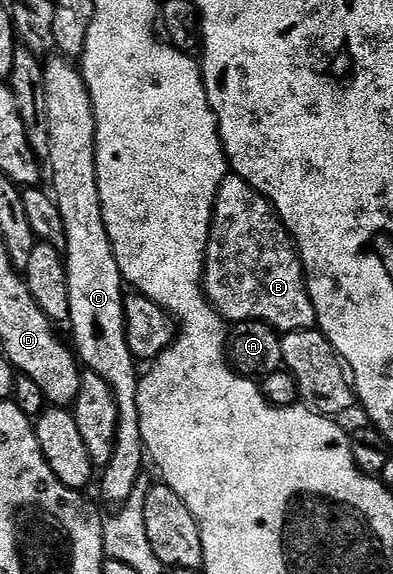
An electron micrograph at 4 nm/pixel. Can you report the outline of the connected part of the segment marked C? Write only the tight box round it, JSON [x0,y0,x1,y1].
[43,56,145,504]

